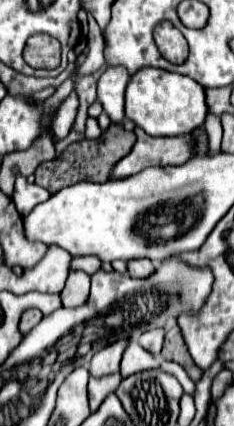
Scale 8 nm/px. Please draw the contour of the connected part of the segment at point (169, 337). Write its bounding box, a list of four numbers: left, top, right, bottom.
[161,325,203,381]

